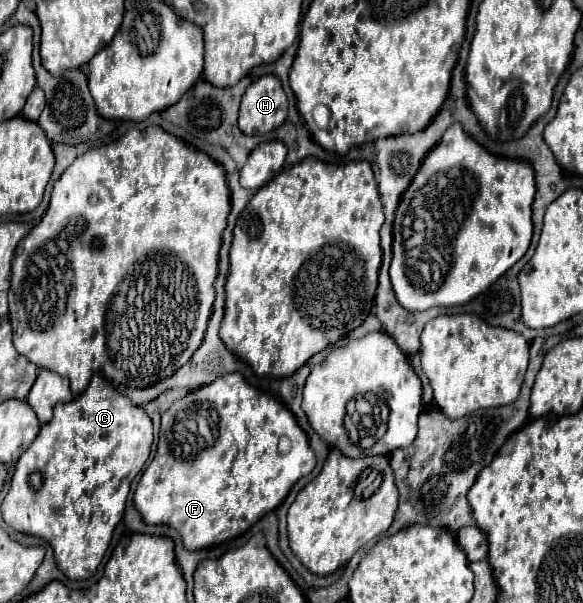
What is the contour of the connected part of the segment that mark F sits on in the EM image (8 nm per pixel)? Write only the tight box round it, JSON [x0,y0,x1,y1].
[134,372,316,550]

